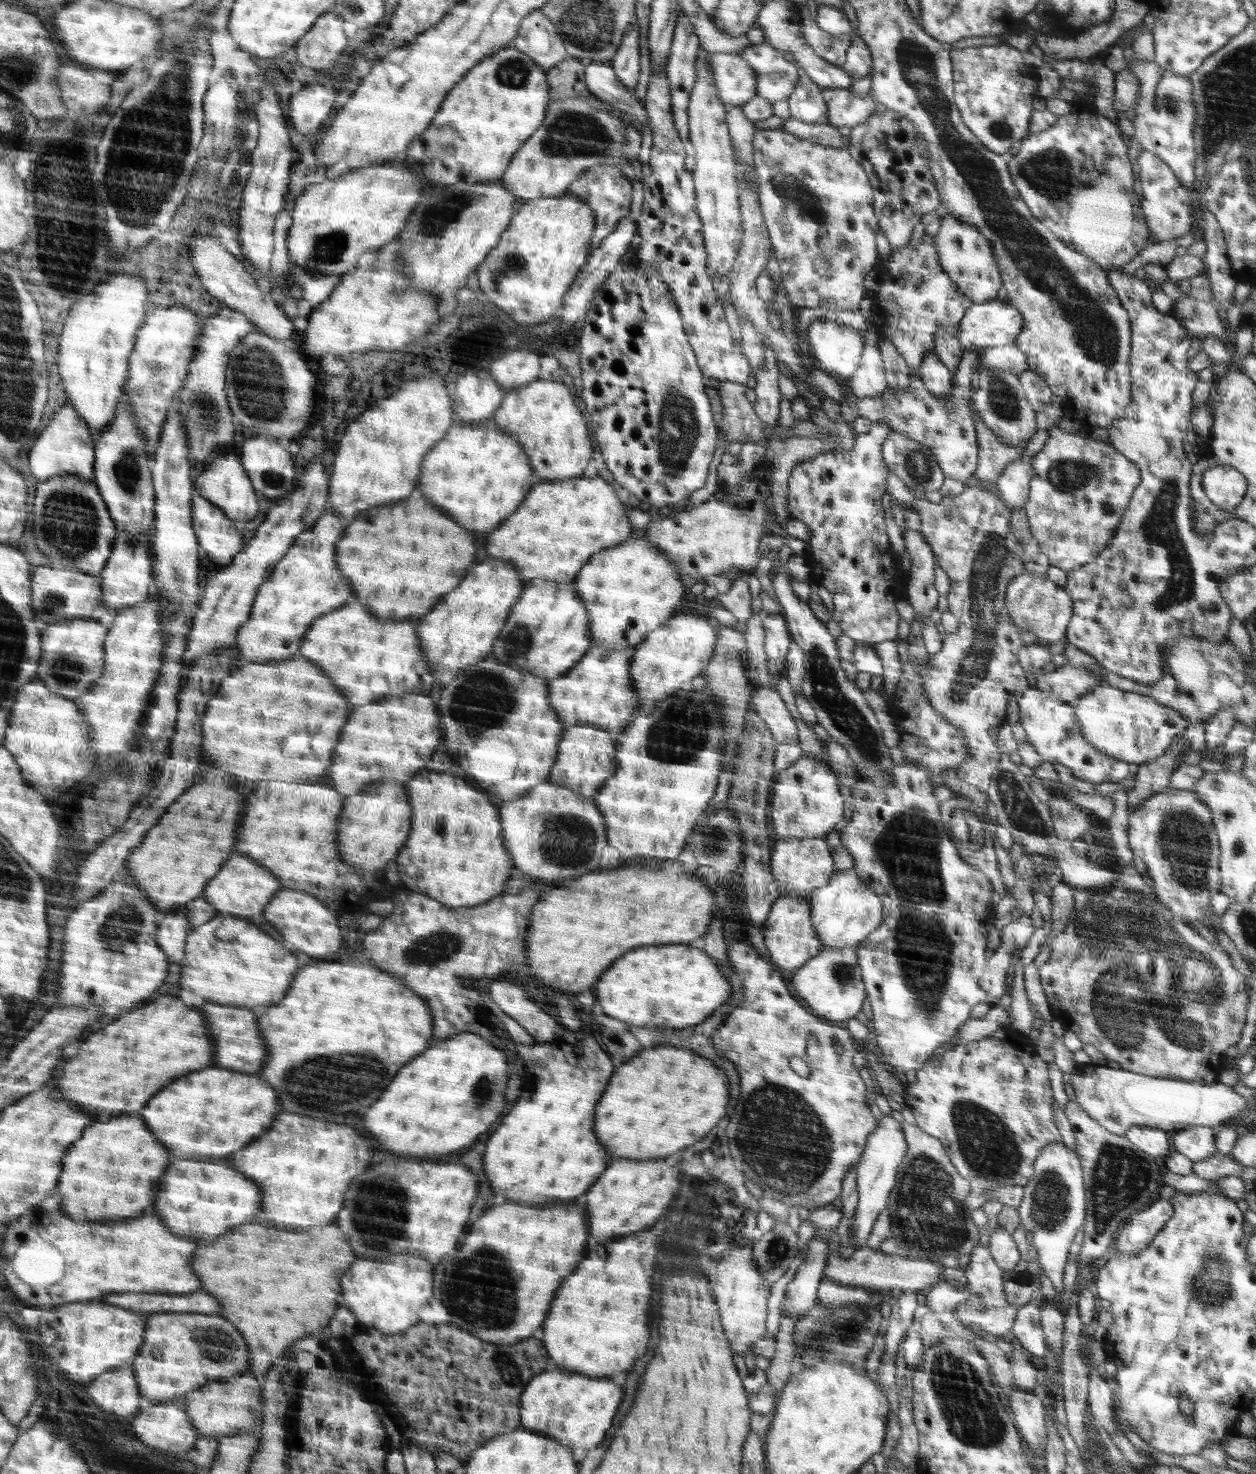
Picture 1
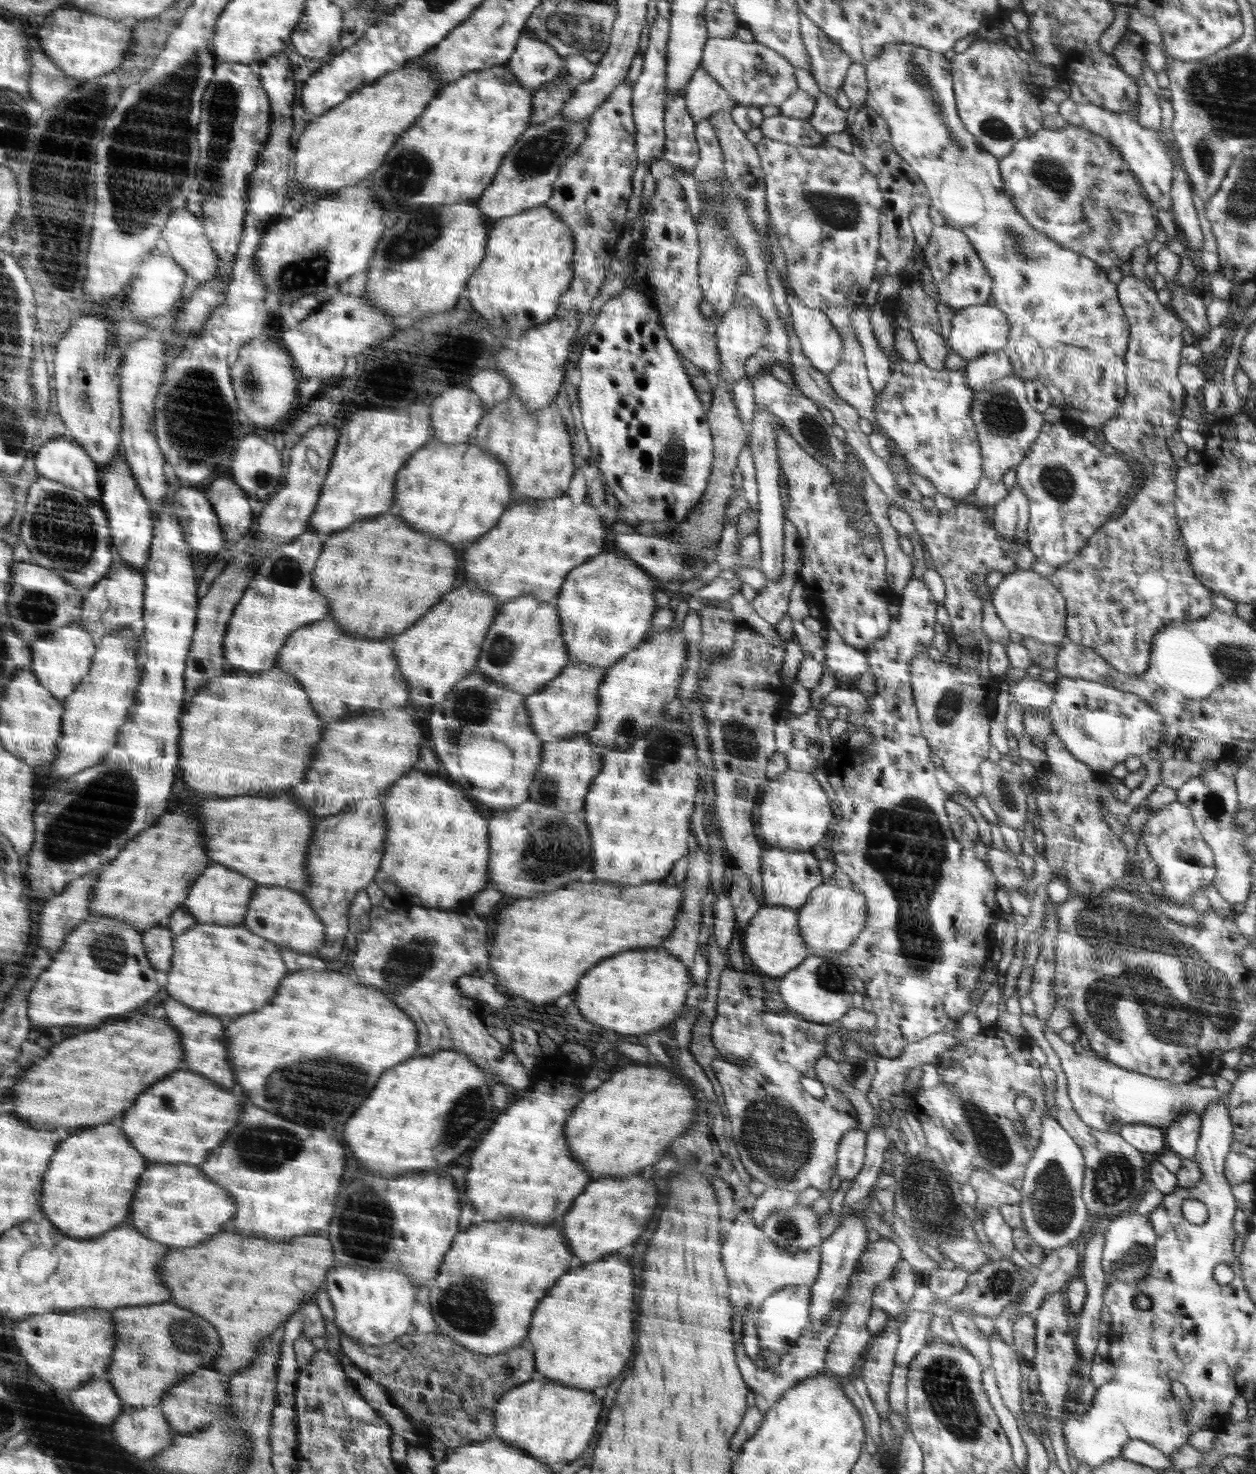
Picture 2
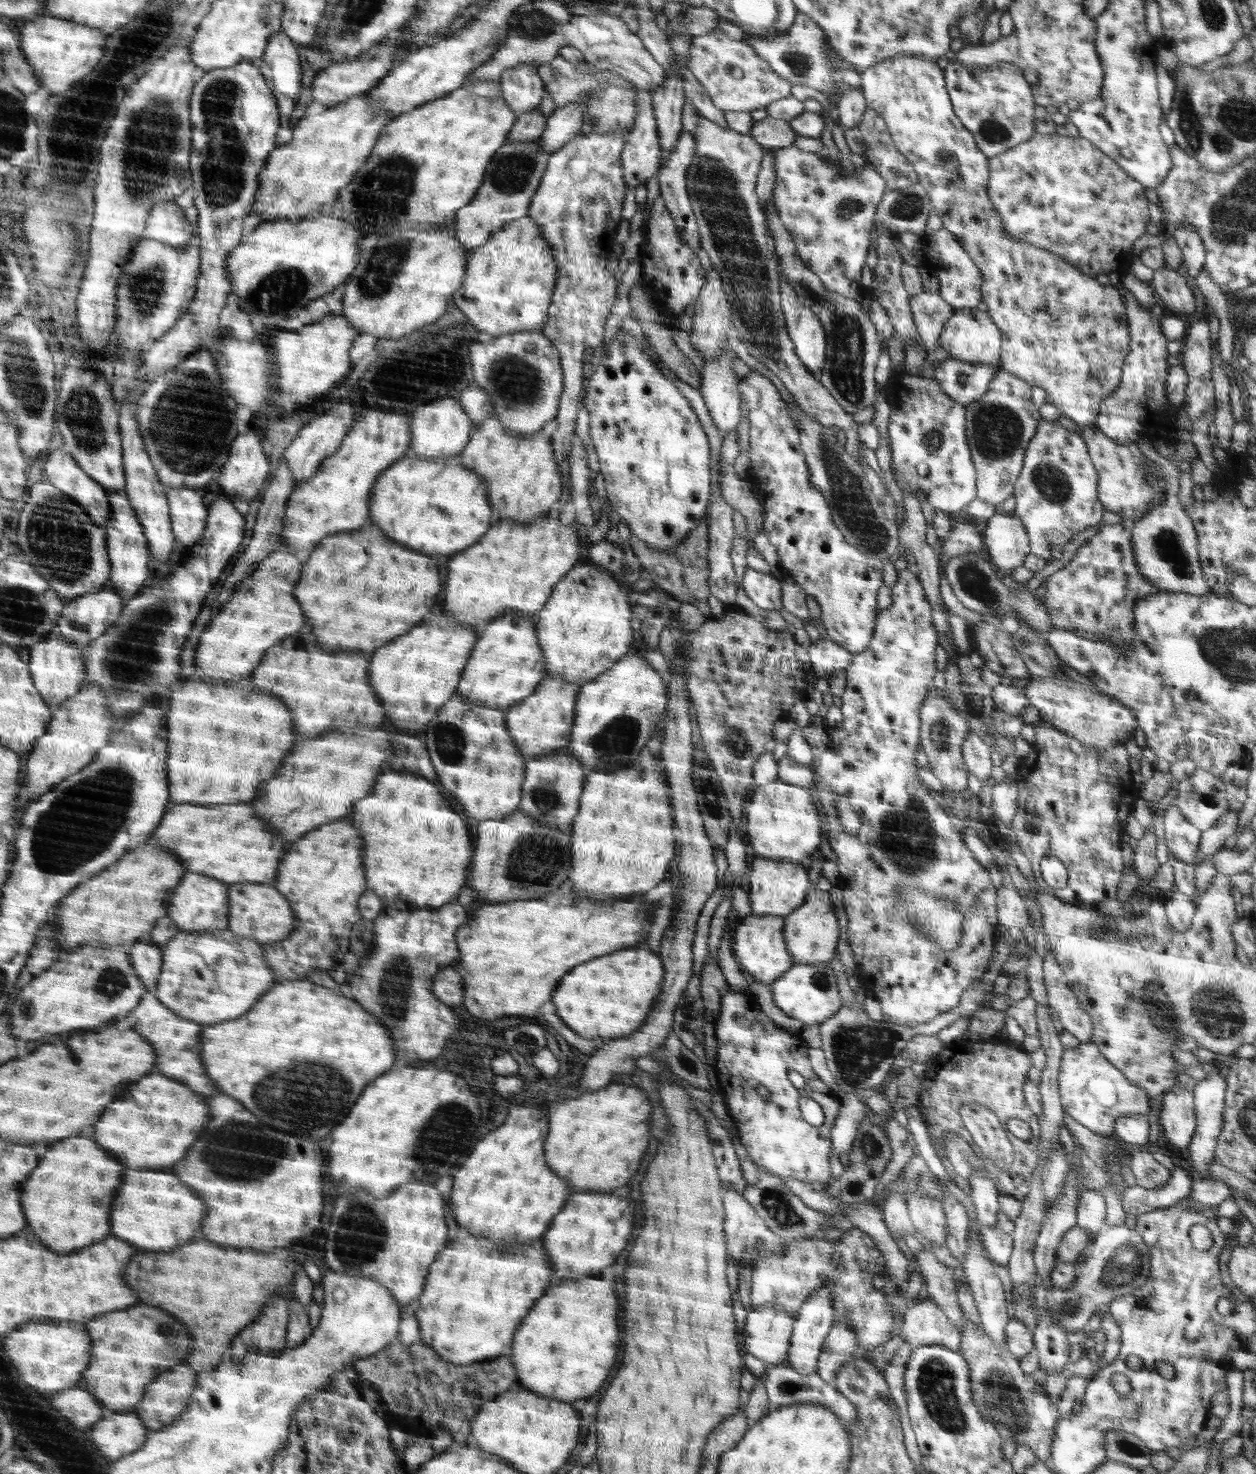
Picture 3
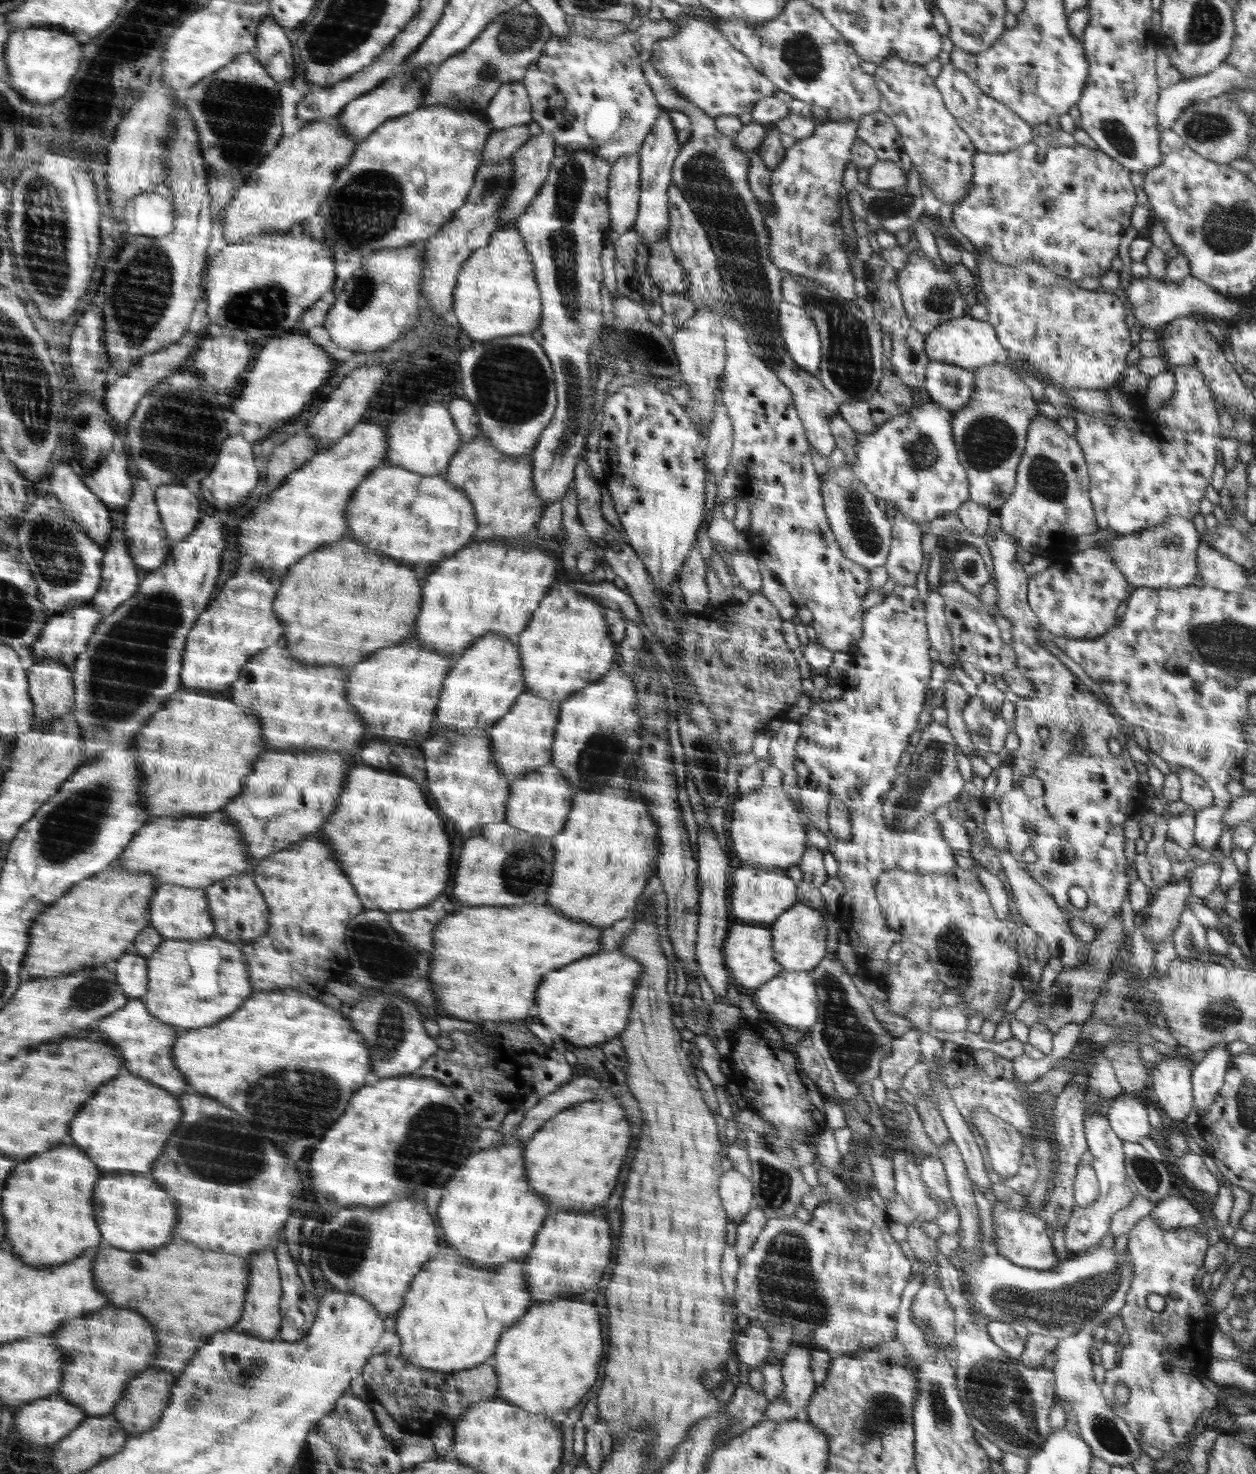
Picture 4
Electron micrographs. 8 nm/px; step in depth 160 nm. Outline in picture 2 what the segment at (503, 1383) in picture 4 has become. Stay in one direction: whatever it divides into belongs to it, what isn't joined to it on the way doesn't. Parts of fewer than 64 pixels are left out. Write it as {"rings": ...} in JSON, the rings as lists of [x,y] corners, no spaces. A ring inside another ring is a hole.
{"rings":[[[608,1256],[564,1274],[555,1286],[556,1290],[552,1290],[535,1310],[525,1342],[534,1346],[536,1376],[545,1376],[579,1390],[593,1390],[610,1384],[634,1352],[632,1266],[628,1260]]]}

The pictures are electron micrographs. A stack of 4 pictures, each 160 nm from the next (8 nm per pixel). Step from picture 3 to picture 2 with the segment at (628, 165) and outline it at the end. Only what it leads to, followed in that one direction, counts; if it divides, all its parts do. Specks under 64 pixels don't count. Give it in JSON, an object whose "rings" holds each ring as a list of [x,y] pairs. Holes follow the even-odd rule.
{"rings":[[[656,16],[648,34],[648,46],[644,53],[643,69],[636,82],[632,84],[632,114],[636,125],[636,156],[642,164],[656,161],[665,145],[665,86],[667,65],[667,42],[669,39],[669,20]]]}

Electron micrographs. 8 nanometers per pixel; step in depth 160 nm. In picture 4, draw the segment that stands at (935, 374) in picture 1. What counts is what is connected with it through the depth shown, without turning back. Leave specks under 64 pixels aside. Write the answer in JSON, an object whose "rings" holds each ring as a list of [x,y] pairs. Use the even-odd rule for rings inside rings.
{"rings":[[[915,251],[908,254],[908,264],[897,272],[896,285],[900,289],[904,310],[912,326],[921,333],[930,333],[938,325],[968,313],[969,306],[958,292],[958,286],[952,280],[949,270],[950,266],[946,265],[946,272],[940,272],[922,252]]]}

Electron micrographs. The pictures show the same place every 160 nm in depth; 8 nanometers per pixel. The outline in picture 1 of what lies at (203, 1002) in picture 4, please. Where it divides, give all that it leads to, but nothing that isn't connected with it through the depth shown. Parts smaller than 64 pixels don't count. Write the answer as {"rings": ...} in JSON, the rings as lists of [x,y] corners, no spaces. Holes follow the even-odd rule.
{"rings":[[[217,914],[202,926],[191,929],[186,935],[185,955],[180,962],[179,984],[186,990],[194,992],[196,996],[202,996],[216,1004],[234,1004],[262,1010],[266,1004],[282,1001],[286,990],[292,986],[298,974],[298,962],[290,954],[288,945],[290,944],[285,941],[276,942],[272,936],[260,930],[257,920]]]}

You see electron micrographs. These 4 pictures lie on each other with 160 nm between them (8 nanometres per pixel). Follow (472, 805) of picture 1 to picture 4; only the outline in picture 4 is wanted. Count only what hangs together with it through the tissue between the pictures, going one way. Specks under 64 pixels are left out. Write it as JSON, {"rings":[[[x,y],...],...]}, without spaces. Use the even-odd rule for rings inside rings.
{"rings":[[[363,762],[347,774],[336,814],[318,831],[336,846],[344,870],[352,874],[370,910],[414,910],[442,894],[450,880],[450,838],[442,814],[434,810],[415,779]]]}

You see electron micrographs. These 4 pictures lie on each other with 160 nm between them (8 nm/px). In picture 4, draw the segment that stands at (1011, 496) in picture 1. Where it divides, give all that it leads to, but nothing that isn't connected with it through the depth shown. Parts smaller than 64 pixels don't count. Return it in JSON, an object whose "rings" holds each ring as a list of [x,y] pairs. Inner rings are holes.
{"rings":[[[993,527],[994,540],[988,543],[992,556],[997,588],[997,605],[1005,618],[1012,623],[1011,647],[1016,653],[1018,672],[1028,678],[1036,692],[1028,698],[1020,698],[1016,702],[1016,713],[1012,731],[1018,735],[1020,744],[1013,750],[1014,756],[1010,768],[1014,775],[1014,786],[1010,792],[999,800],[1004,833],[1008,838],[1009,853],[1020,862],[1036,882],[1043,886],[1054,902],[1065,910],[1067,917],[1078,916],[1086,920],[1096,933],[1111,922],[1116,914],[1121,914],[1121,906],[1127,892],[1129,882],[1126,874],[1127,861],[1124,847],[1128,844],[1124,836],[1124,828],[1134,816],[1146,797],[1146,786],[1138,780],[1139,773],[1126,748],[1127,736],[1118,720],[1110,714],[1109,709],[1091,690],[1068,669],[1056,655],[1044,647],[1042,636],[1035,631],[1041,625],[1039,618],[1033,613],[1027,601],[1028,577],[1022,565],[1016,561],[1017,539],[997,527]],[[1040,728],[1048,729],[1050,738],[1042,740],[1038,735]],[[1110,738],[1121,744],[1120,752],[1112,754],[1108,746]],[[1026,776],[1036,776],[1042,780],[1043,794],[1030,797],[1020,787],[1020,780]],[[1028,824],[1032,824],[1036,836],[1030,838],[1026,832]],[[1072,886],[1084,889],[1089,900],[1084,909],[1074,907],[1068,899],[1068,890]]]}

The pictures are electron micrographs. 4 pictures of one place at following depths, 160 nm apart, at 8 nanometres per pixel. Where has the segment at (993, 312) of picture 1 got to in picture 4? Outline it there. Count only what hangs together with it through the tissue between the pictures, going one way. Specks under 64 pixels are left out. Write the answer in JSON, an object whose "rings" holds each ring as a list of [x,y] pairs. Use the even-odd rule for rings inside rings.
{"rings":[[[969,313],[938,325],[925,335],[925,342],[924,351],[930,361],[956,365],[964,370],[974,370],[976,367],[992,364],[1010,366],[1008,352],[1000,344],[994,327],[988,321],[974,319]]]}

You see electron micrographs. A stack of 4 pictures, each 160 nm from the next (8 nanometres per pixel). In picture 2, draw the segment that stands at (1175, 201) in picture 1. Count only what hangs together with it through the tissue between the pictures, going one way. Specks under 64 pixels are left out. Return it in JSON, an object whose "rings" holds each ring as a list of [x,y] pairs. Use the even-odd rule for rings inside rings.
{"rings":[[[1067,99],[1059,104],[1059,113],[1067,124],[1082,126],[1091,130],[1092,134],[1106,138],[1111,142],[1127,162],[1131,173],[1140,180],[1144,192],[1153,206],[1158,206],[1164,211],[1171,212],[1172,197],[1171,186],[1173,181],[1173,162],[1165,153],[1165,148],[1157,139],[1157,132],[1152,128],[1146,128],[1138,120],[1138,110],[1112,112],[1095,104],[1081,104]]]}

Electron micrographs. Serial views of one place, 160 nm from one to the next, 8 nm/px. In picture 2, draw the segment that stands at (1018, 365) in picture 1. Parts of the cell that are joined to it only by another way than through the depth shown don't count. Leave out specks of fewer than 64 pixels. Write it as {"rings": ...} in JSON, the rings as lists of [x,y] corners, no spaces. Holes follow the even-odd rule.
{"rings":[[[1002,349],[968,361],[966,367],[963,368],[963,375],[969,382],[967,385],[974,393],[984,390],[985,386],[991,382],[1012,374],[1012,363]]]}

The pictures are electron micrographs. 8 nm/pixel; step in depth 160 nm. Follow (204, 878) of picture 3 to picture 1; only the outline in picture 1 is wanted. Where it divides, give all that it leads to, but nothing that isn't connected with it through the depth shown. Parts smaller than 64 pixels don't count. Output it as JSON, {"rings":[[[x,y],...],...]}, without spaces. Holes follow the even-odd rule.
{"rings":[[[235,852],[226,860],[228,866],[222,866],[220,874],[216,874],[208,882],[202,896],[208,904],[216,907],[220,915],[232,915],[242,919],[258,920],[264,908],[272,902],[272,898],[284,890],[282,879],[276,877],[274,871],[266,866],[260,866],[254,858],[240,856]]]}

